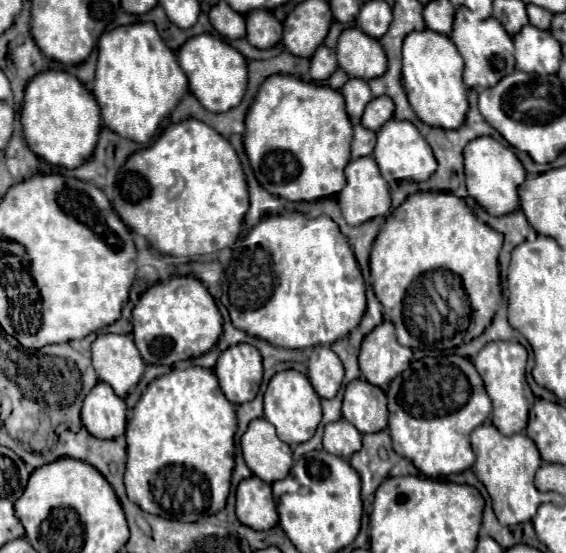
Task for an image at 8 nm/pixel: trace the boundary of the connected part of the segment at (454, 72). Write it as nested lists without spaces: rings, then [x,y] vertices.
[[[424,29],[404,37],[402,85],[412,109],[424,123],[442,129],[458,129],[462,125],[468,111],[468,89],[462,83],[462,71],[464,61],[448,35]]]

